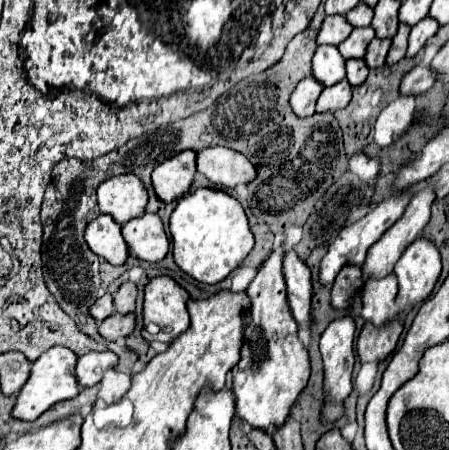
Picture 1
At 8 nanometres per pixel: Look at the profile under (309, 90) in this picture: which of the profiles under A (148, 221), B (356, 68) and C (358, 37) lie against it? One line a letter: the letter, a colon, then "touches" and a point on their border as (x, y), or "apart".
A: apart
B: apart
C: apart

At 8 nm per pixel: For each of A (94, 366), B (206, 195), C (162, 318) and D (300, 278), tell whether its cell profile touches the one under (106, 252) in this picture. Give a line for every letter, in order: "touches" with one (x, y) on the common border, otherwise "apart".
A: apart
B: apart
C: apart
D: apart

